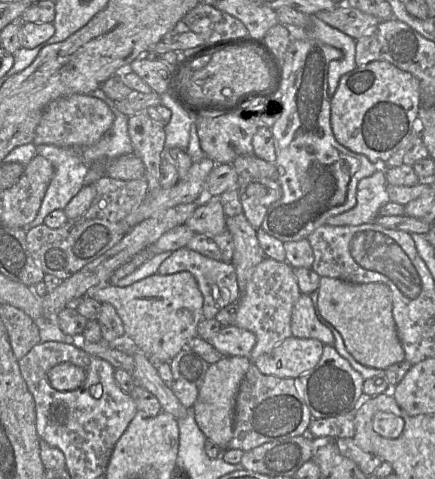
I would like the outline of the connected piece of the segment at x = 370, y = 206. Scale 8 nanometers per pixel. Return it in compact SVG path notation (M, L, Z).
M379 168L373 175L362 178L357 185L357 204L350 210L330 217L326 224L356 226L374 222L379 209L389 203L385 170Z

